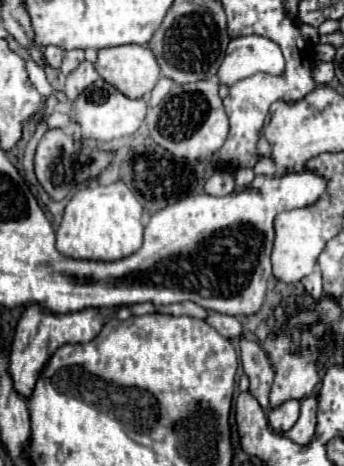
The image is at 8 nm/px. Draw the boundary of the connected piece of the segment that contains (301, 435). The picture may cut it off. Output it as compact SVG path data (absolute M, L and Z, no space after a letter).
M310 395L300 401L300 417L294 423L292 429L288 429L284 435L292 439L298 445L308 445L310 439L314 437L316 429L316 409L318 409L318 397Z

